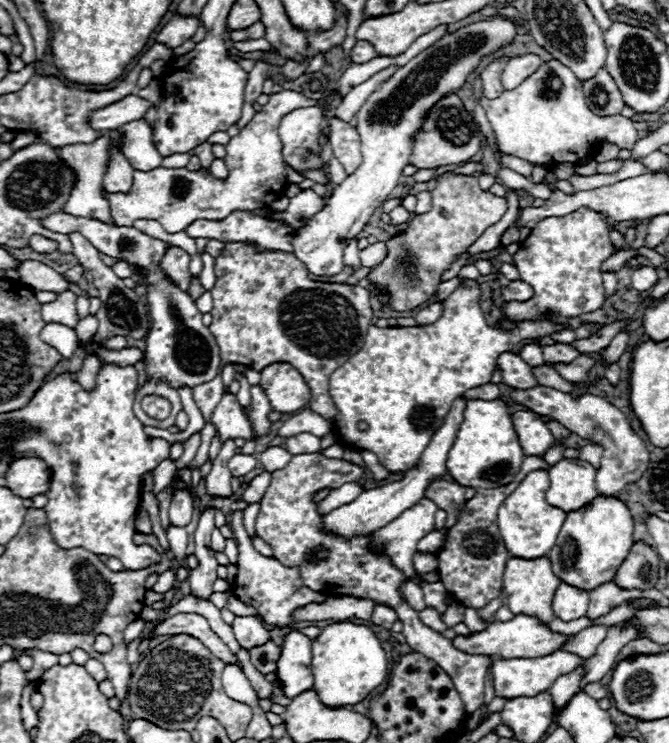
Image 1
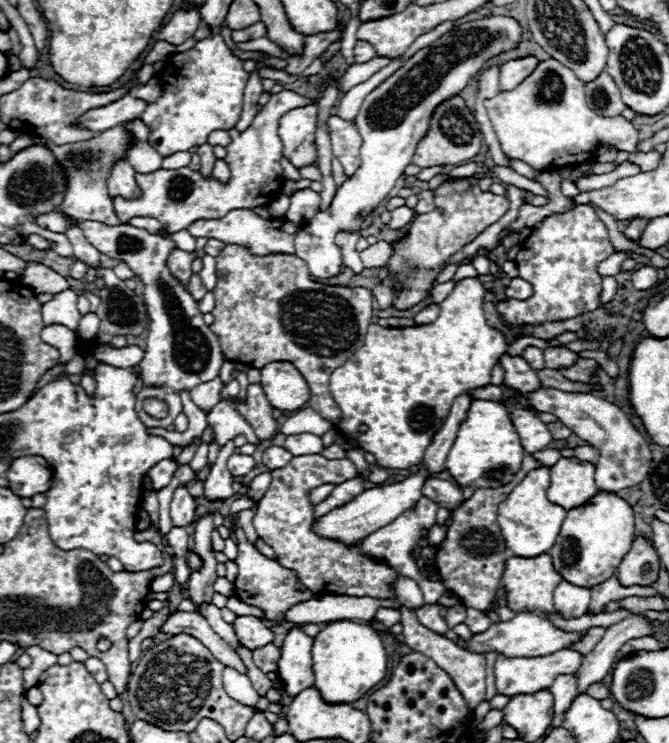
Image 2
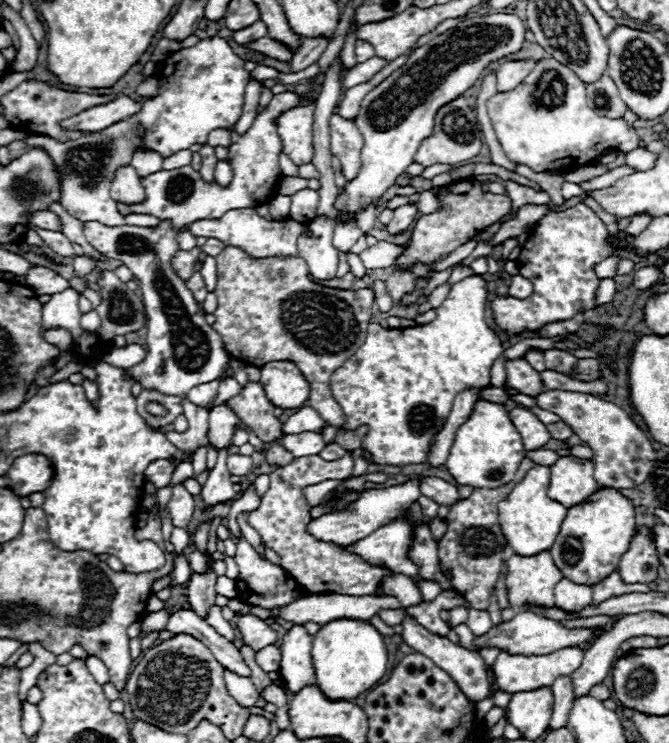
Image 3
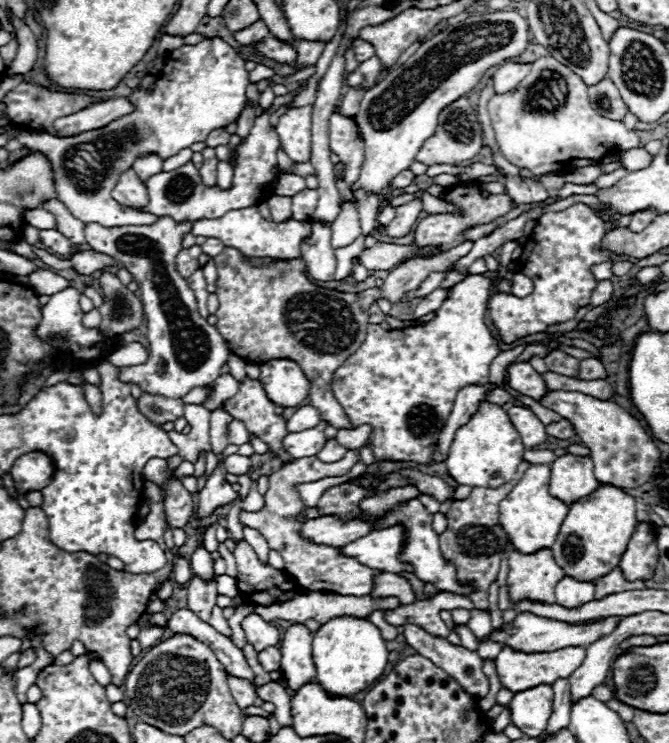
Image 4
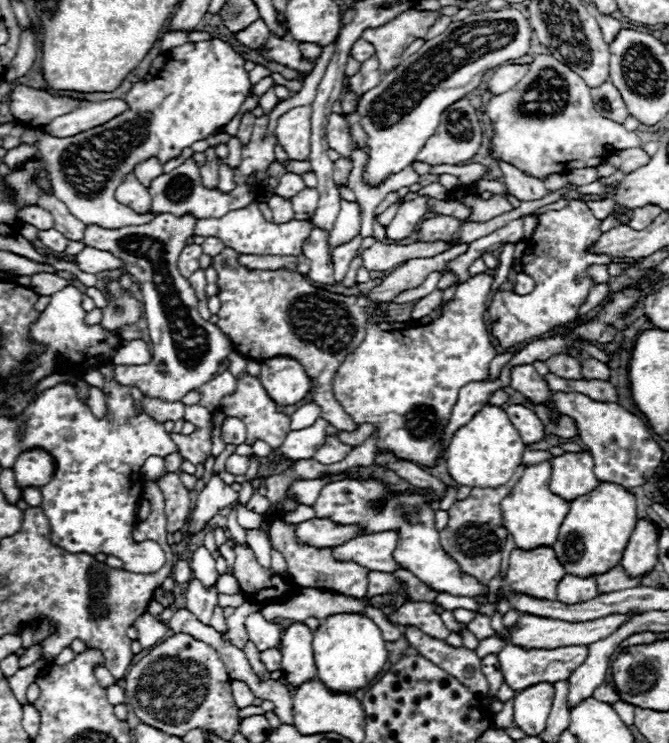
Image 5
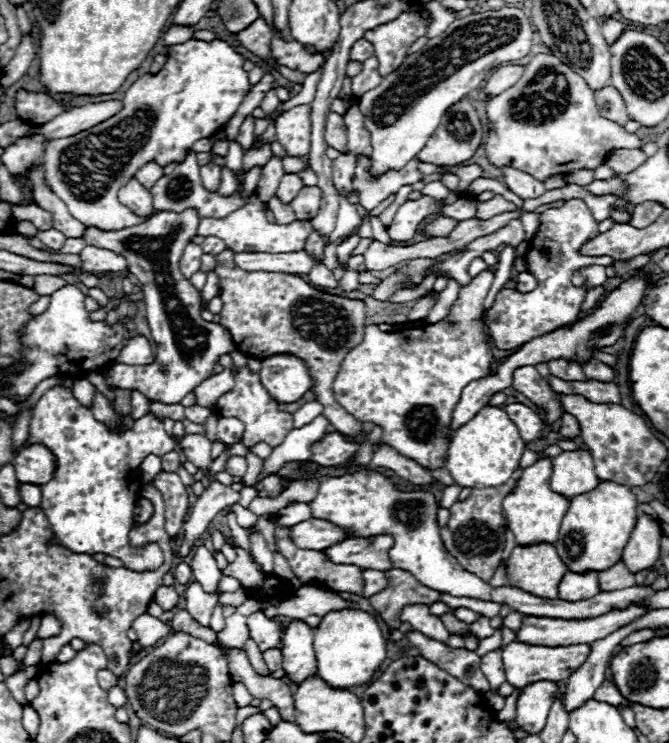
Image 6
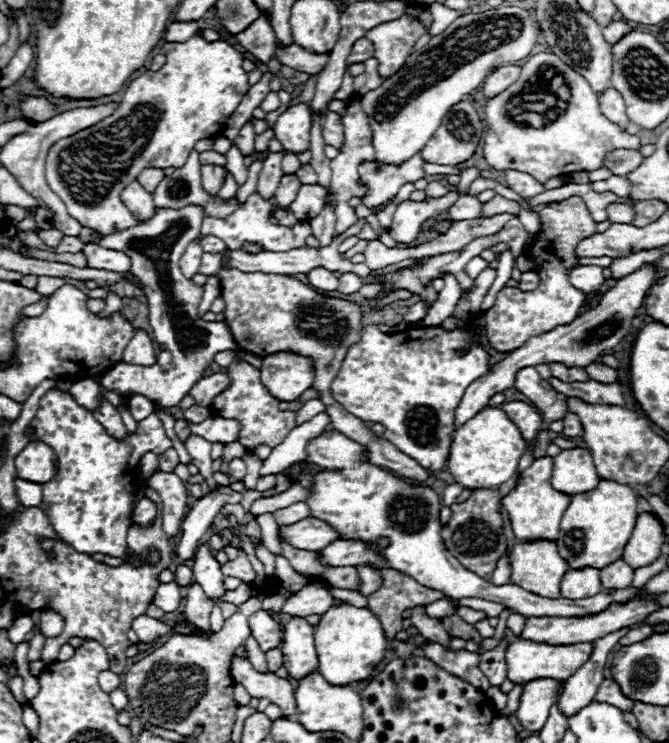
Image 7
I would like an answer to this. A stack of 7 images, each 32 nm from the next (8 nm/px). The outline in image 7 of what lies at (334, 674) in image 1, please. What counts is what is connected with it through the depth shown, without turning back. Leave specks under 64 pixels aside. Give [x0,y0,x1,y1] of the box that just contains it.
[316,602,388,684]

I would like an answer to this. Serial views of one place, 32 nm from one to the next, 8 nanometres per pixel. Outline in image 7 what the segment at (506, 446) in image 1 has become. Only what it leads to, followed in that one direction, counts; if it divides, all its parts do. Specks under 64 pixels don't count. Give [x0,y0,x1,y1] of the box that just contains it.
[448,408,526,490]

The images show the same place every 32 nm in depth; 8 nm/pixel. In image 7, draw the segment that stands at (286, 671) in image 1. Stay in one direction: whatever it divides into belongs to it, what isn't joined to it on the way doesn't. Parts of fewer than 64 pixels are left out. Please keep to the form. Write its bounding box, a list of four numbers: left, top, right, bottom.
[282,618,318,680]

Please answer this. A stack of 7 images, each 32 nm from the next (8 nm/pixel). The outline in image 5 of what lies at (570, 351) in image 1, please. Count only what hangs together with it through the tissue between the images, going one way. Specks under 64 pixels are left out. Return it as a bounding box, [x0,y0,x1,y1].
[546,356,582,380]

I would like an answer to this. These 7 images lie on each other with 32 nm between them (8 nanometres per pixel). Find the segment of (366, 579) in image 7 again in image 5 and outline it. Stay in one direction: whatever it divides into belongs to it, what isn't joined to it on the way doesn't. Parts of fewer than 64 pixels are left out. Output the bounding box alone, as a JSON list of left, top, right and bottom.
[366,572,396,598]

